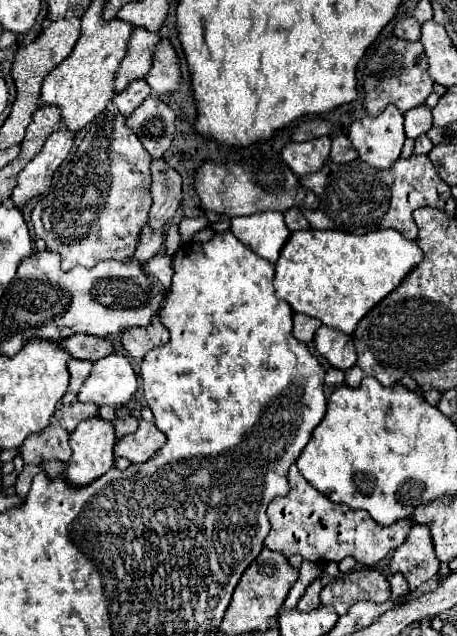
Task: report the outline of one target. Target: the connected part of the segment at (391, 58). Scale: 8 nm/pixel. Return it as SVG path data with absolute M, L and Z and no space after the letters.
M396 36L388 40L378 40L374 48L368 50L366 60L364 60L364 108L366 114L378 116L388 104L394 104L402 112L408 112L412 108L418 108L426 102L426 98L434 92L434 80L428 74L428 64L426 64L426 54L420 42L408 42L400 40Z

